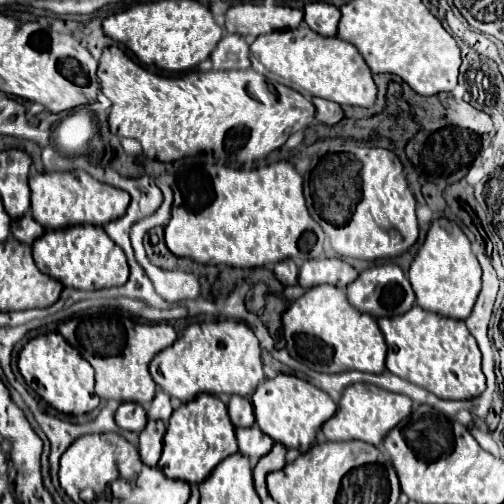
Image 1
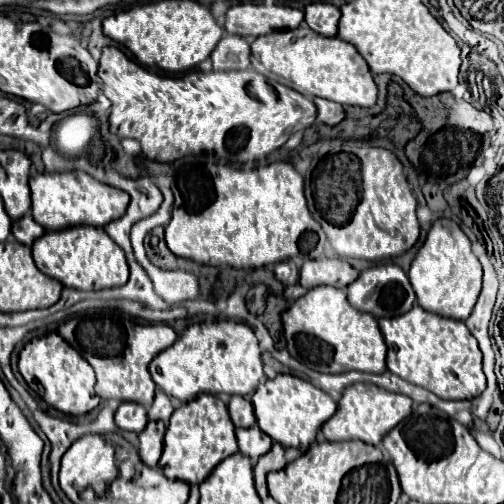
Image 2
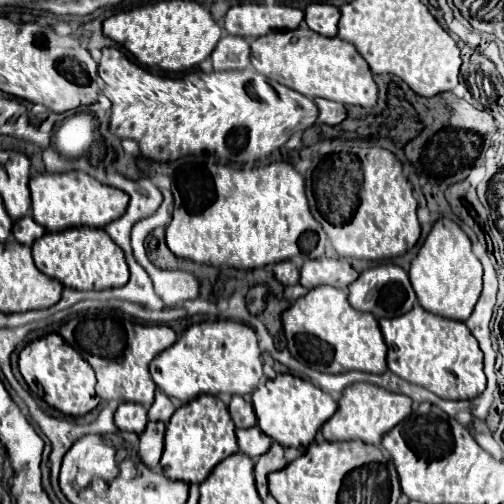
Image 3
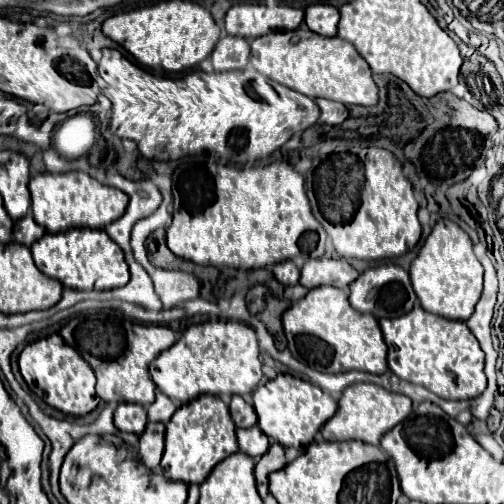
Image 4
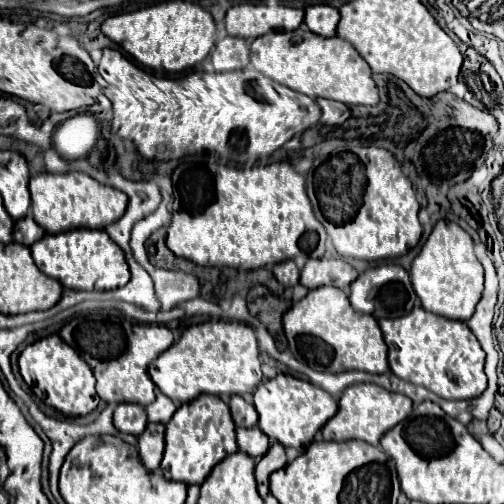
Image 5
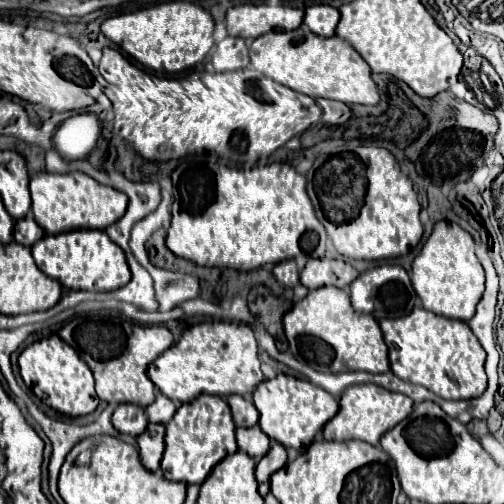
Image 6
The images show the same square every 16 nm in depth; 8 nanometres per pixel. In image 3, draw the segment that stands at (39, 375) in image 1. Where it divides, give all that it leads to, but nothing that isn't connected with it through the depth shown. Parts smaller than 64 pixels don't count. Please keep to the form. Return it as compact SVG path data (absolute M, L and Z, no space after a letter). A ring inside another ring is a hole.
M48 334L26 344L20 352L18 366L28 388L34 394L38 394L44 402L48 402L52 408L64 414L82 416L94 410L100 402L95 392L96 376L93 368L90 368L90 364L72 346L64 342L60 334Z

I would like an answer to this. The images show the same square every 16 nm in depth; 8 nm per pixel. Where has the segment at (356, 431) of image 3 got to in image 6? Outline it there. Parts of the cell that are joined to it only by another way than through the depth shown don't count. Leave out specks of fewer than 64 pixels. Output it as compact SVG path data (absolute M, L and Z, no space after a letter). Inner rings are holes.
M358 384L350 386L340 398L338 414L326 422L322 434L324 440L364 440L368 444L378 444L380 438L402 422L412 412L412 400L398 392L388 392L376 384Z

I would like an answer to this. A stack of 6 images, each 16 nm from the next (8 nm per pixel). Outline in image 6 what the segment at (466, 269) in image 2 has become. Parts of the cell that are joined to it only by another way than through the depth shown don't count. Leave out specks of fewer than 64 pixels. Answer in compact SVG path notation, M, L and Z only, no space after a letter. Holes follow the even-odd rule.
M436 222L422 252L412 262L412 284L426 310L468 322L484 292L484 268L474 254L472 236L454 222Z

